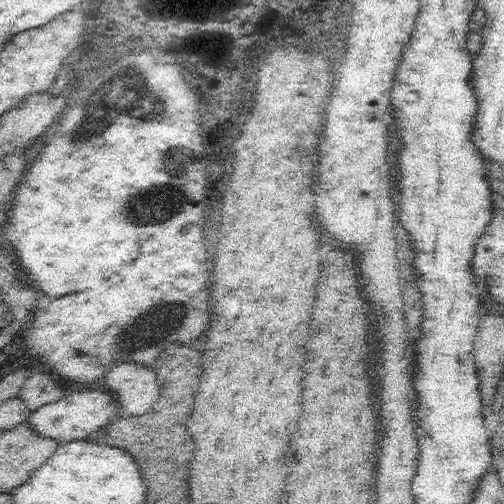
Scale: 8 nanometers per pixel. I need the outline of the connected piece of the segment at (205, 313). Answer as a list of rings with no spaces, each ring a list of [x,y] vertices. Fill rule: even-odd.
[[[192,224],[182,226],[182,230],[170,230],[170,234],[162,234],[162,238],[146,238],[146,242],[142,242],[142,250],[138,250],[138,258],[126,266],[126,274],[92,280],[90,286],[82,286],[80,292],[48,298],[48,302],[44,302],[42,294],[40,304],[36,306],[34,328],[22,338],[22,342],[28,342],[27,354],[38,354],[40,361],[51,366],[49,370],[59,373],[64,381],[78,388],[96,381],[118,360],[137,360],[153,366],[166,344],[174,340],[193,342],[210,326],[208,298],[211,298],[210,288],[213,287],[210,284],[213,269],[208,262],[208,248],[202,234],[204,228],[200,224]]]

